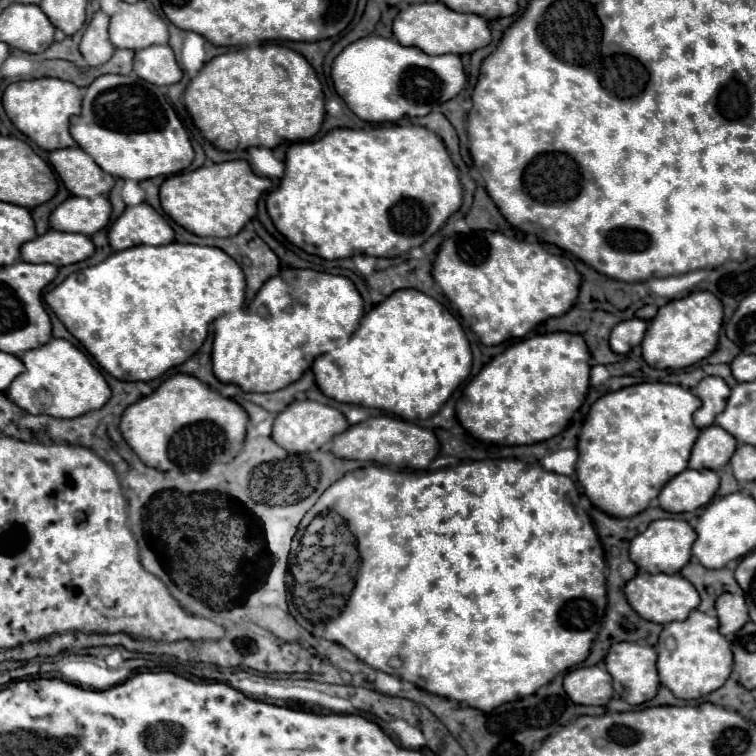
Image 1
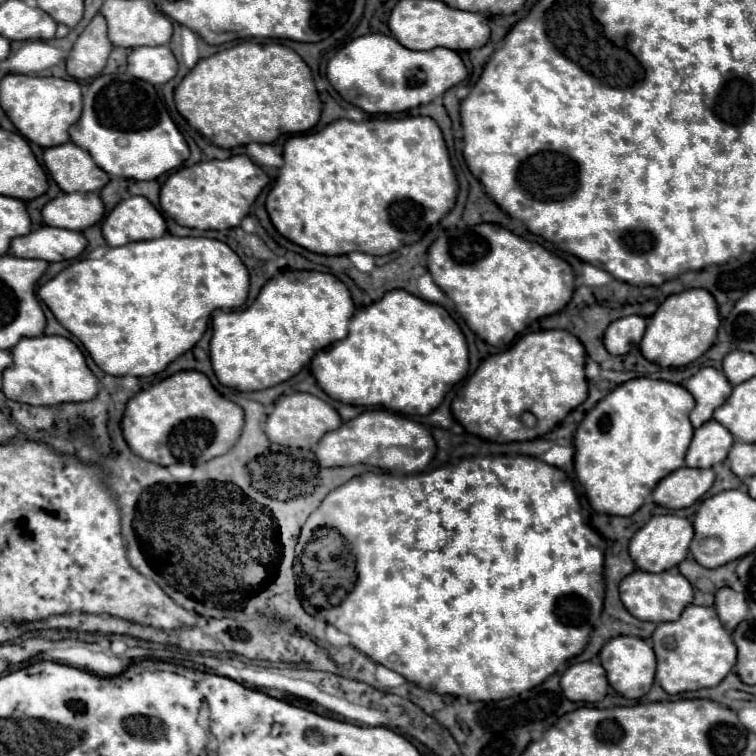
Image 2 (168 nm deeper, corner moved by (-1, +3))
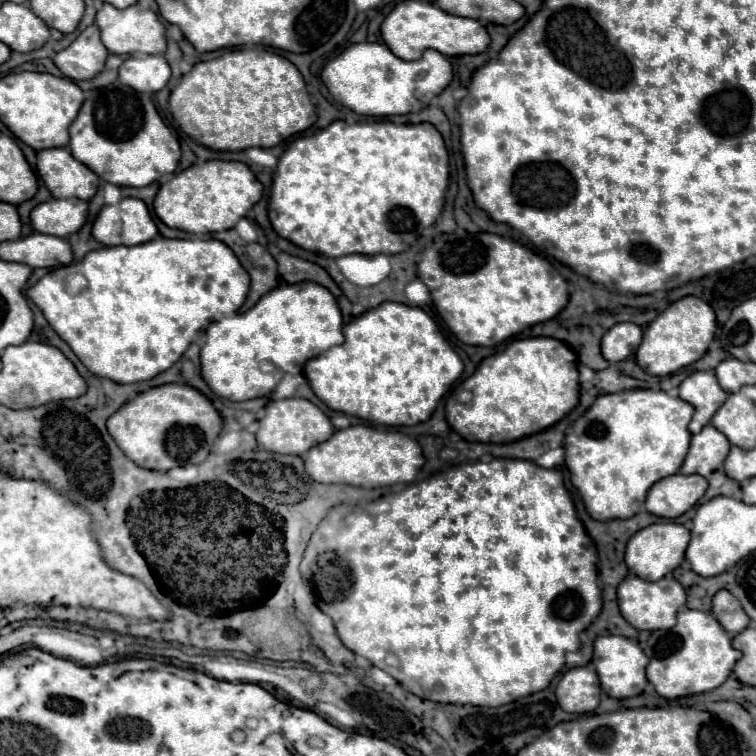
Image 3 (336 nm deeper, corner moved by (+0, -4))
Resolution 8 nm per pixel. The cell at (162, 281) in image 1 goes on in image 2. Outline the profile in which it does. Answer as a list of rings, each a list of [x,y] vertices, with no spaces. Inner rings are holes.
[[[171,233],[163,235],[161,239],[153,239],[153,241],[137,241],[137,243],[127,243],[127,245],[121,245],[121,247],[98,247],[91,251],[91,257],[75,260],[69,267],[65,267],[59,275],[55,275],[53,279],[49,279],[47,283],[43,283],[37,289],[39,299],[51,309],[55,319],[71,335],[75,335],[83,343],[83,347],[87,349],[91,359],[97,363],[97,367],[101,371],[109,373],[109,375],[115,375],[115,377],[121,377],[121,375],[143,377],[143,375],[157,375],[157,373],[161,373],[171,361],[175,361],[179,355],[189,351],[201,339],[201,335],[203,335],[203,331],[207,327],[207,319],[205,317],[209,317],[209,313],[213,309],[235,309],[235,307],[241,307],[247,301],[247,293],[249,293],[249,273],[247,273],[247,267],[241,263],[237,253],[229,245],[225,245],[223,241],[217,241],[217,239],[207,239],[207,237],[175,237]]]

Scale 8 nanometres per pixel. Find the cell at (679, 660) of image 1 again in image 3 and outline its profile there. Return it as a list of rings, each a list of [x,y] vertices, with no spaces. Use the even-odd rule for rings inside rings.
[[[686,606],[678,610],[678,622],[674,628],[650,634],[644,652],[650,658],[646,668],[650,684],[654,684],[662,698],[670,700],[718,688],[730,676],[734,664],[742,658],[742,654],[732,648],[728,632],[718,624],[718,620],[714,620],[712,612],[690,610]]]

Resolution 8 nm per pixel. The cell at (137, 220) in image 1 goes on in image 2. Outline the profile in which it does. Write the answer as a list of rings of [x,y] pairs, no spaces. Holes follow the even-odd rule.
[[[141,195],[123,199],[105,217],[101,225],[103,237],[111,247],[127,245],[131,241],[155,239],[167,233],[161,213]]]

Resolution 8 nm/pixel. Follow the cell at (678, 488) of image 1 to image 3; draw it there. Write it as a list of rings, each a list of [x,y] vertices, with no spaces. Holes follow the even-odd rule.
[[[672,474],[658,480],[658,484],[650,488],[646,498],[646,510],[660,518],[678,518],[704,496],[706,488],[708,480],[698,474]]]

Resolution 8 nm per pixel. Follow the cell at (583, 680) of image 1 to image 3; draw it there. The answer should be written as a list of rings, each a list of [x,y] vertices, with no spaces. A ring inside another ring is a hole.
[[[592,666],[570,668],[556,686],[556,698],[562,710],[574,714],[594,712],[600,704],[602,688]]]

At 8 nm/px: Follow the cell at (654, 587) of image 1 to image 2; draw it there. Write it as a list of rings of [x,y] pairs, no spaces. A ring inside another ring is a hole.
[[[633,571],[627,575],[621,585],[619,585],[621,601],[625,609],[641,619],[641,621],[653,621],[653,623],[663,623],[663,621],[677,621],[679,613],[693,601],[693,587],[691,583],[677,571],[663,571],[659,575],[647,573],[647,571]]]

